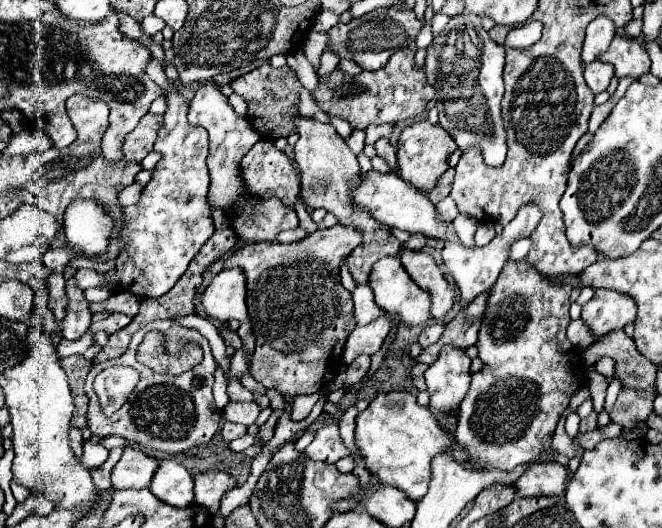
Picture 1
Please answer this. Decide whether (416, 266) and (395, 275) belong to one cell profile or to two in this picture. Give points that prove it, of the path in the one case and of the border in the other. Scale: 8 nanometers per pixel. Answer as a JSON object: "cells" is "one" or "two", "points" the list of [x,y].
{"cells":"two","points":[[400,255],[400,261],[406,268],[409,276],[414,280],[414,283],[423,292],[426,292],[426,295],[430,296],[430,315],[432,318]]}

